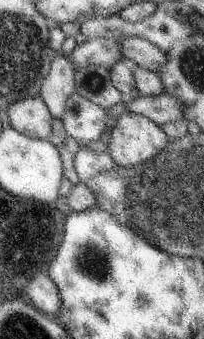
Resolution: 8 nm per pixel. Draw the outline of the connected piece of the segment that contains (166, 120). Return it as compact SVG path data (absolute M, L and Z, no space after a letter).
M165 90L158 96L127 98L126 104L125 112L141 114L161 128L175 125L176 122L185 118L179 100L171 97Z

